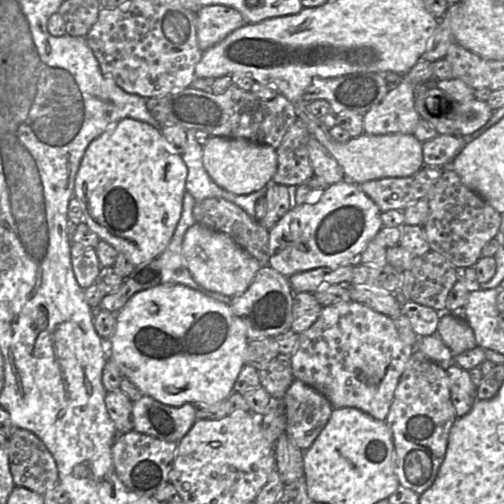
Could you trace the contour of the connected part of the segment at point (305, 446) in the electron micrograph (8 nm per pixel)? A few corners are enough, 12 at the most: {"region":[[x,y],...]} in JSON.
{"region":[[294,379],[281,401],[286,433],[307,451],[327,424],[329,400]]}

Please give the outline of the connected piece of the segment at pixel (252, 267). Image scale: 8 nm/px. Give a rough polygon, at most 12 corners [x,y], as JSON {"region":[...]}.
{"region":[[196,222],[182,254],[196,283],[231,298],[262,268],[230,236]]}

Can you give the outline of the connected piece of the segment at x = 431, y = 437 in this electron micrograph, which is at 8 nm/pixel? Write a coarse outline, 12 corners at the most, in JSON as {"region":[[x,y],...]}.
{"region":[[414,350],[385,419],[395,474],[432,486],[457,418],[446,370]]}

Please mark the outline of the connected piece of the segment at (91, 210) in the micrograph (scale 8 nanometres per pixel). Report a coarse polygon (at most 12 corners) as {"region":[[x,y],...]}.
{"region":[[124,118],[85,150],[74,197],[137,266],[158,258],[187,174],[160,130]]}

